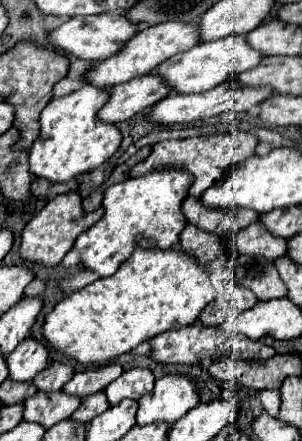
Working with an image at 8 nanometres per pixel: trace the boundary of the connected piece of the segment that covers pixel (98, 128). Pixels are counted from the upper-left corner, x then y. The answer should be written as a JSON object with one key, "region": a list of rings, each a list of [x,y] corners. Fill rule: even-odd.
{"region":[[[83,84],[65,98],[51,100],[41,112],[41,134],[29,150],[29,172],[53,184],[69,182],[109,160],[121,144],[121,132],[113,124],[97,122],[97,112],[105,102],[107,90],[91,84]]]}

